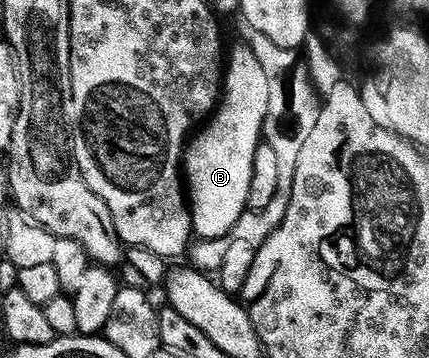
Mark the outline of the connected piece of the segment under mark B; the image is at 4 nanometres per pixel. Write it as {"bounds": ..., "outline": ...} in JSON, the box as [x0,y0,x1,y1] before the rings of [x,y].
{"bounds":[184,73,269,240],"outline":[[[265,73],[224,75],[220,98],[212,114],[189,136],[184,148],[184,187],[188,192],[190,225],[193,234],[199,240],[229,236],[237,219],[247,210],[253,157],[256,154],[258,143],[263,138],[263,123],[268,109],[268,93],[269,78],[265,76]]]}

